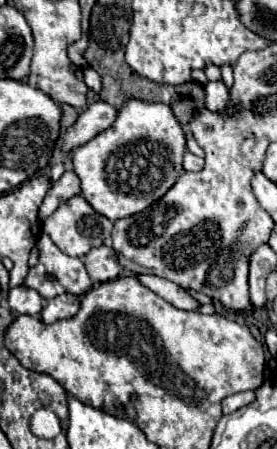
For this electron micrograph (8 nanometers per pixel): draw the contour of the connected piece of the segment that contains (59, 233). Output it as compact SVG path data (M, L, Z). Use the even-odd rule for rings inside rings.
M73 196L71 200L63 202L43 222L43 232L49 234L49 238L59 246L61 252L75 256L75 258L83 258L91 248L105 244L105 240L111 236L111 228L113 228L113 222L105 218L103 214L99 214L95 208L91 208L91 204L83 196Z

